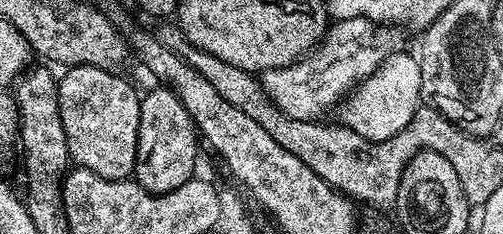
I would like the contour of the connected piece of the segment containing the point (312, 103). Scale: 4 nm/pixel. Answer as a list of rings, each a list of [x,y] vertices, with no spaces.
[[[365,17],[338,19],[325,32],[313,51],[287,66],[266,70],[260,77],[261,87],[270,101],[292,119],[309,121],[322,117],[327,108],[358,82],[378,69],[384,51],[377,42],[376,23]]]

